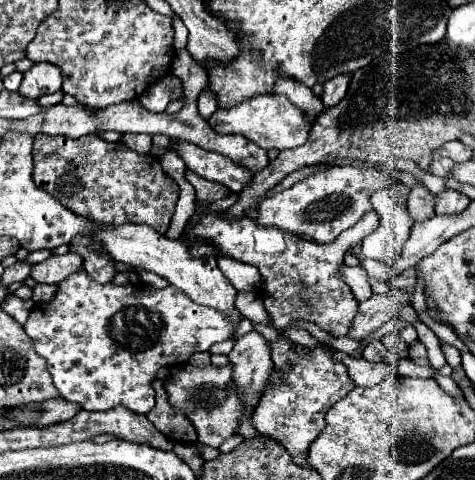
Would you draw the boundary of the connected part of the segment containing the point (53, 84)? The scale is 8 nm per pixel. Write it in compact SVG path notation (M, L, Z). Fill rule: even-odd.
M37 63L33 65L33 69L29 69L23 75L23 83L19 87L19 93L23 97L35 97L39 99L41 95L37 93L55 93L61 91L61 69L51 65L51 63ZM29 93L29 95L27 95Z

